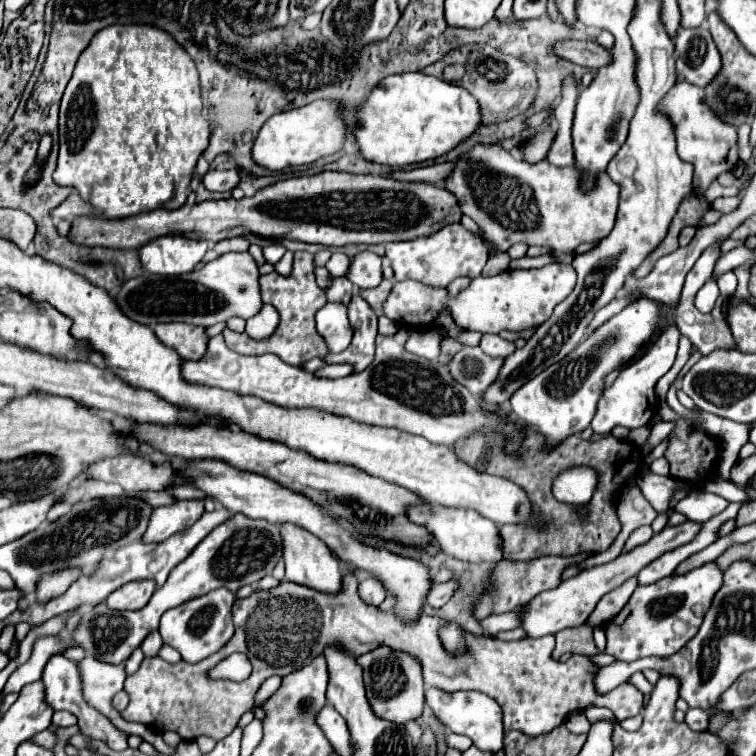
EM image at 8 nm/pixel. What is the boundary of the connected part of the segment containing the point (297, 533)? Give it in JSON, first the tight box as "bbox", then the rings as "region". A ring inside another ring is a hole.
{"bbox":[281,528,341,594],"region":[[[281,528],[281,536],[285,540],[283,560],[287,568],[287,582],[307,586],[323,594],[341,592],[341,566],[337,564],[337,560],[333,560],[333,554],[325,548],[325,544],[321,544],[321,540],[317,540],[317,536],[313,536],[311,532],[301,532],[301,528]]]}

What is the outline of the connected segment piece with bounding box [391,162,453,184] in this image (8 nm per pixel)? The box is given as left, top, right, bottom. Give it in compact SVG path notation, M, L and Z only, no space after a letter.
M433 164L433 166L425 166L425 168L415 168L415 170L403 170L397 174L391 174L391 178L403 180L403 182L443 182L449 172L453 170L453 164Z

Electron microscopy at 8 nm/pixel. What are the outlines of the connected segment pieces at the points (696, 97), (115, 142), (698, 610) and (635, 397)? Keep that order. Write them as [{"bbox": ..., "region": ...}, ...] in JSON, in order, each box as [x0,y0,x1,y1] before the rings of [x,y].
[{"bbox":[657,78,739,194],"region":[[[677,78],[677,84],[663,96],[657,108],[661,114],[665,114],[677,136],[677,154],[681,160],[693,164],[693,188],[699,194],[705,194],[711,180],[717,178],[721,172],[727,172],[733,168],[735,162],[739,162],[737,152],[737,130],[723,122],[707,104],[705,104],[705,92],[699,86],[689,84],[685,78]]]},{"bbox":[53,24,209,220],"region":[[[115,24],[109,28],[103,28],[101,32],[97,32],[97,36],[93,36],[91,44],[85,48],[85,52],[79,56],[77,68],[67,84],[67,90],[63,94],[61,100],[61,112],[59,112],[59,162],[57,162],[57,170],[53,174],[55,182],[59,186],[71,186],[79,192],[79,196],[93,206],[93,216],[97,218],[107,218],[107,220],[121,220],[121,218],[129,218],[129,216],[137,216],[149,210],[157,210],[157,208],[167,208],[167,210],[175,210],[181,208],[187,200],[187,196],[191,194],[191,180],[195,176],[195,166],[199,156],[207,150],[209,146],[209,120],[207,120],[207,108],[203,106],[201,100],[201,88],[199,88],[199,74],[197,68],[193,66],[193,60],[189,58],[189,54],[179,46],[173,44],[173,38],[167,32],[161,32],[159,28],[149,28],[145,24]]]},{"bbox":[605,562,721,662],"region":[[[709,562],[687,572],[685,576],[677,576],[677,580],[669,576],[665,580],[659,580],[657,584],[637,588],[621,614],[617,614],[617,618],[613,618],[605,626],[607,654],[615,656],[617,660],[633,662],[647,656],[667,658],[679,652],[697,634],[703,616],[709,610],[713,596],[717,594],[717,588],[721,588],[721,584],[721,570],[717,570],[715,562]]]},{"bbox":[591,322,679,434],"region":[[[671,322],[665,332],[659,336],[659,340],[649,348],[647,354],[635,358],[633,362],[629,362],[629,366],[625,364],[617,376],[617,380],[607,386],[599,398],[597,404],[597,414],[591,422],[591,428],[597,434],[609,434],[615,426],[623,426],[627,430],[639,428],[639,426],[647,426],[649,420],[657,414],[657,396],[655,396],[655,384],[661,376],[665,376],[669,372],[669,368],[675,362],[677,356],[677,344],[679,344],[679,330],[677,326]]]}]

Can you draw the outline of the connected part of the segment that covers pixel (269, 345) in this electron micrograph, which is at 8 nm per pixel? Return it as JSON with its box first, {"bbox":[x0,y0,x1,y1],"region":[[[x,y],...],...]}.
{"bbox":[223,252,327,366],"region":[[[295,252],[295,264],[293,264],[291,276],[283,278],[277,272],[261,276],[259,282],[261,282],[263,302],[269,302],[281,314],[281,322],[277,326],[277,334],[273,334],[269,340],[257,342],[257,340],[249,340],[249,336],[245,336],[245,334],[237,334],[237,332],[231,332],[229,328],[225,328],[223,330],[225,344],[233,352],[245,354],[245,356],[275,354],[283,362],[293,364],[293,366],[301,366],[307,358],[313,358],[313,356],[323,358],[327,354],[327,348],[325,348],[325,342],[321,342],[321,336],[317,336],[315,314],[317,314],[319,308],[325,306],[327,296],[325,296],[325,292],[321,292],[321,288],[317,288],[317,284],[313,280],[313,268],[315,268],[313,254],[309,254],[309,252]]]}

